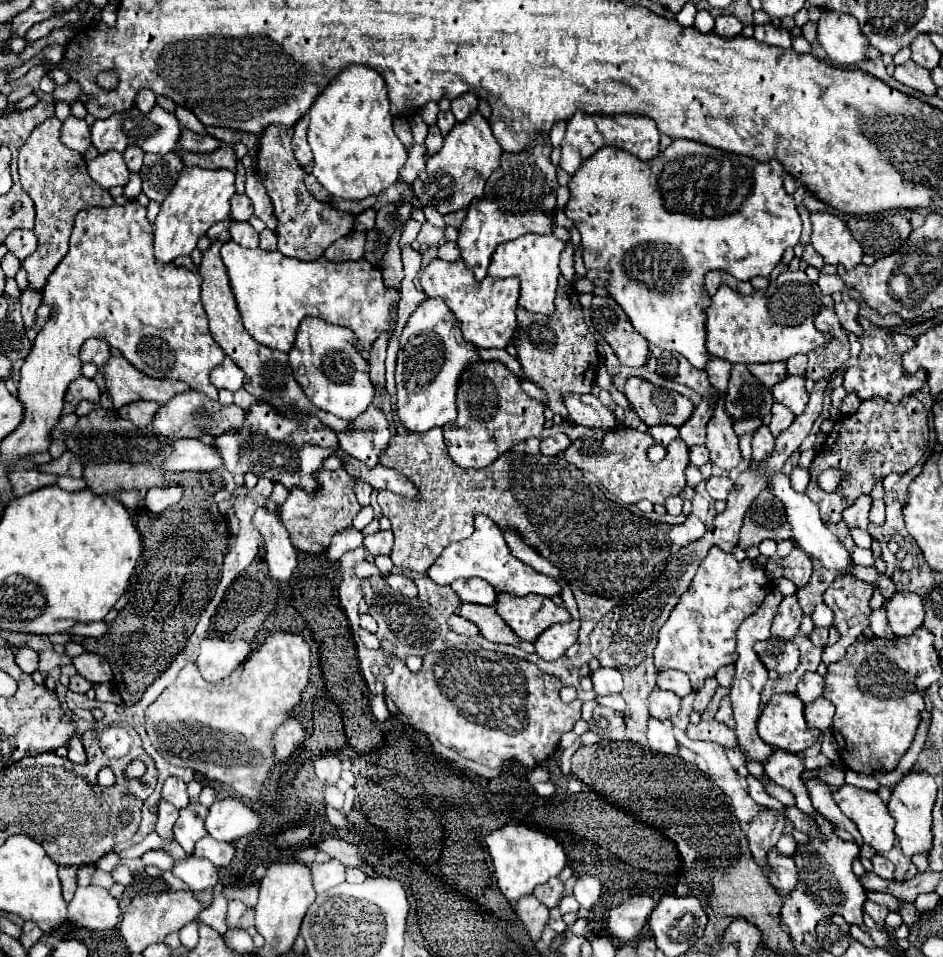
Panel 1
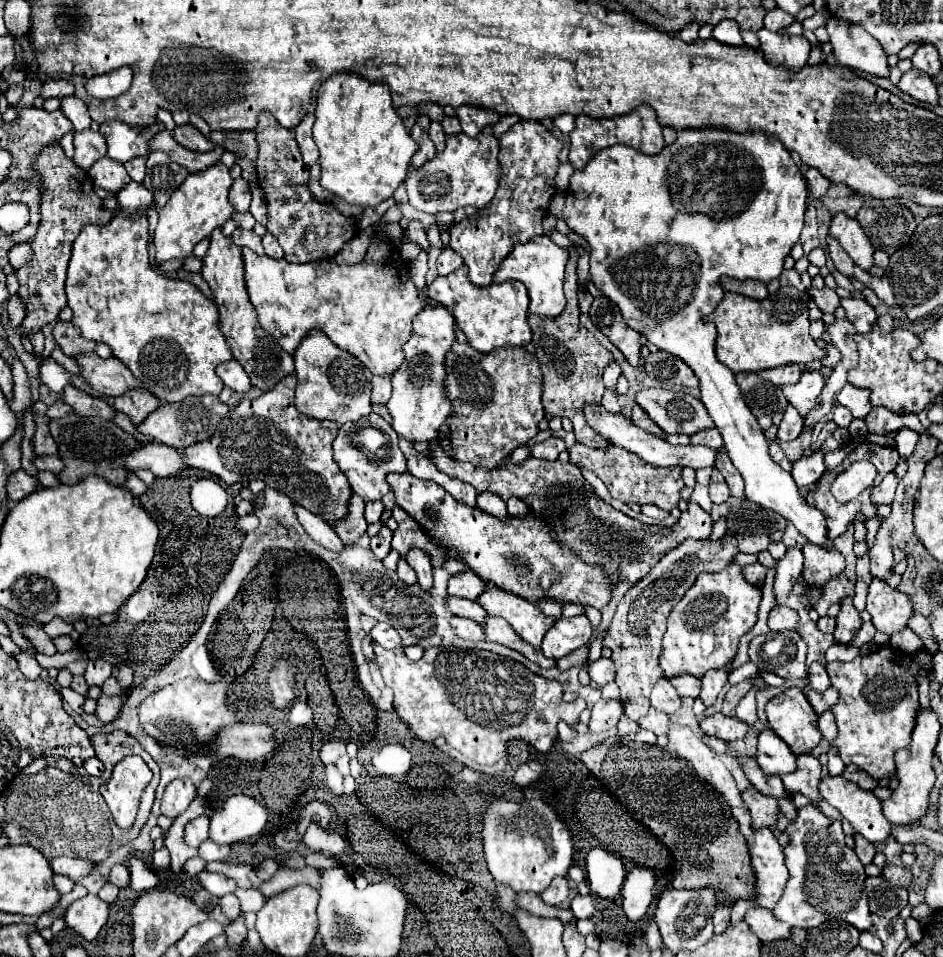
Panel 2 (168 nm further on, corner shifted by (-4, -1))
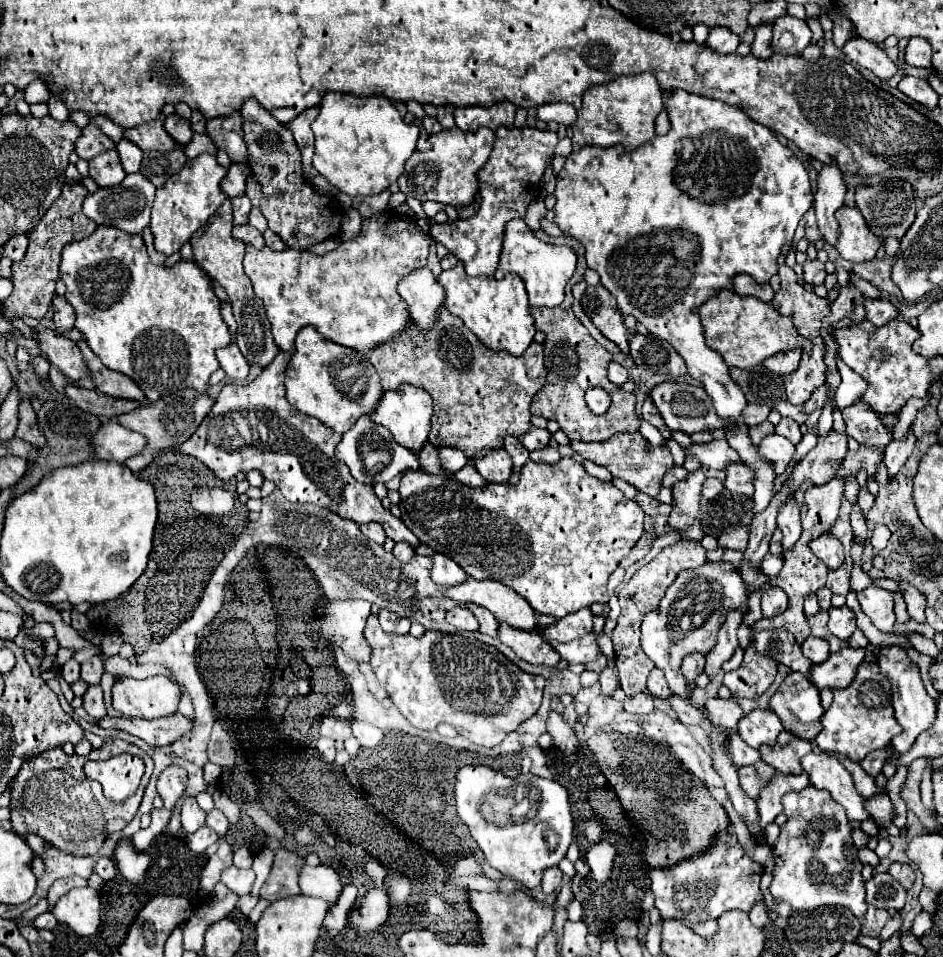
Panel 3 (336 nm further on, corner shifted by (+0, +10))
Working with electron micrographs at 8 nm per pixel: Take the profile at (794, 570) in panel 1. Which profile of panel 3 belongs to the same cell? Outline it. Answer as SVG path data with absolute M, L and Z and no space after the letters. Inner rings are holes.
M822 534L816 540L810 540L808 546L820 560L824 560L824 564L830 570L836 570L844 564L844 548L842 548L842 542L836 536Z

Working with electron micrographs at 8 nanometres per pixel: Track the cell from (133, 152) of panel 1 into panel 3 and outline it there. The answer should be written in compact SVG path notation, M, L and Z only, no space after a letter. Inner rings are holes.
M124 140L124 142L116 144L116 150L120 154L120 160L122 160L122 166L126 172L138 172L140 170L142 150L136 144L132 144L130 140Z

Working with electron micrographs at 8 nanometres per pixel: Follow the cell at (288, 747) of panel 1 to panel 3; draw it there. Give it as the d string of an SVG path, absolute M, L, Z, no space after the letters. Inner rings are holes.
M180 712L168 716L168 718L154 718L154 720L130 720L124 716L118 718L102 718L98 722L102 728L120 728L124 732L130 732L138 738L142 738L150 746L166 746L174 744L178 740L184 740L194 730L196 722L182 716Z

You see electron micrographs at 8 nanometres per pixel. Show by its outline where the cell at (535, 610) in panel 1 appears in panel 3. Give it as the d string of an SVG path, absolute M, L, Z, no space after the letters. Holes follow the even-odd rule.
M468 578L466 582L452 586L446 590L448 598L456 600L458 604L478 604L486 610L490 610L500 622L506 622L518 630L534 630L536 628L536 612L524 598L520 598L514 590L508 590L508 586L496 582L496 580L474 580Z

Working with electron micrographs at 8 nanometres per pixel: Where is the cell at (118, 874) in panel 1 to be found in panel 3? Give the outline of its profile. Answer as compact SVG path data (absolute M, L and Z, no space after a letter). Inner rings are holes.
M100 856L98 858L98 862L96 862L96 868L94 868L98 874L100 874L100 878L102 880L110 880L112 876L116 876L116 872L118 872L118 868L116 868L116 864L114 864L114 860L112 858L108 858L108 856Z

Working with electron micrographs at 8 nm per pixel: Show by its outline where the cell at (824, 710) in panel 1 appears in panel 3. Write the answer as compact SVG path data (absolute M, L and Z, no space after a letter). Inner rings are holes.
M842 648L840 652L830 654L826 662L810 668L810 682L818 690L844 688L852 682L852 676L856 674L856 666L864 660L864 656L866 656L864 648Z

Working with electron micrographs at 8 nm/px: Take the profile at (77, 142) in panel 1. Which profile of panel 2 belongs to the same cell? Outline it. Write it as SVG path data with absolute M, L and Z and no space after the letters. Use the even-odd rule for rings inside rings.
M90 129L76 131L74 133L74 165L88 171L96 159L102 159L106 155L106 141L100 133L94 133Z

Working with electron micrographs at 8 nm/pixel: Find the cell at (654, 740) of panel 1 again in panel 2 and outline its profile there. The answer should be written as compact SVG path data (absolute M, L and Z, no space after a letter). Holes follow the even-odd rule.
M650 707L648 715L642 717L642 721L638 723L642 729L648 729L652 731L654 735L666 735L668 733L668 715L662 713L662 711L656 711L654 707Z

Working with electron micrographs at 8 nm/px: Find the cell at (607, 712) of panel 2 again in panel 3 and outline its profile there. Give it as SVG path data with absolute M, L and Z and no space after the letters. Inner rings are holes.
M610 662L608 668L602 670L600 686L602 686L602 696L612 696L614 690L618 688L618 674L616 674L616 668L614 668L614 662Z

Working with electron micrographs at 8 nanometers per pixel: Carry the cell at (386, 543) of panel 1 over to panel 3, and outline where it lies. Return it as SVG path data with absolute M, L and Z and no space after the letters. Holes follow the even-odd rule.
M376 522L362 524L362 526L360 526L360 530L362 530L362 534L364 534L366 538L374 540L376 544L384 544L384 540L386 540L386 534L384 534L382 526L380 526L380 524L376 524Z

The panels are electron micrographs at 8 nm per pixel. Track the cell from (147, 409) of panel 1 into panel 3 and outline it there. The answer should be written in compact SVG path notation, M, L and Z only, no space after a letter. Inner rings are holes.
M80 340L78 346L80 346L80 350L86 358L86 364L88 364L88 370L92 374L94 382L96 382L96 388L102 394L112 396L112 398L126 398L126 400L134 400L134 402L144 402L146 400L144 392L138 388L138 384L132 378L106 368L100 362L100 358L96 358L96 354L92 354L90 346L84 340Z

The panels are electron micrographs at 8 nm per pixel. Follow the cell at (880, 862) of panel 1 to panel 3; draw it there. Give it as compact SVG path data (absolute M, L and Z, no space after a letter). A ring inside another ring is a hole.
M892 862L890 864L890 870L888 870L890 876L894 876L904 888L910 888L912 882L914 882L914 870L910 864L902 864L902 862Z

